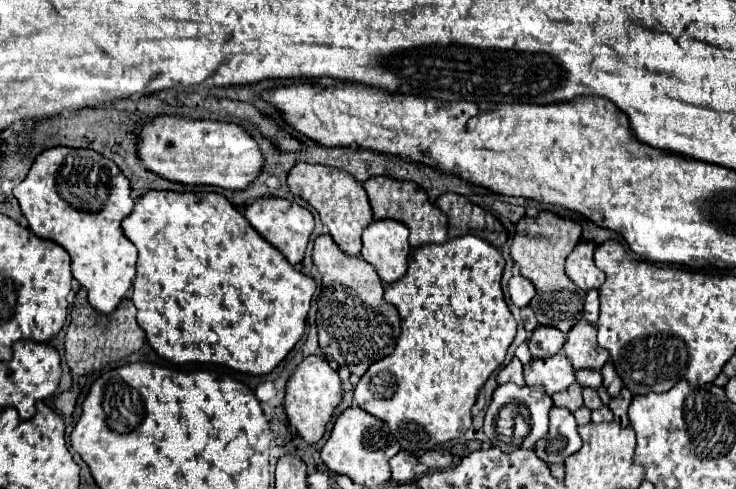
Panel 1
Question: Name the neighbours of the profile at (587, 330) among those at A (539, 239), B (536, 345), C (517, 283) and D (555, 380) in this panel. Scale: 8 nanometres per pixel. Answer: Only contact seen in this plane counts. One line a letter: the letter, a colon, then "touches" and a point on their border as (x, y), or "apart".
A: touches (574, 325)
B: touches (565, 341)
C: apart
D: touches (569, 360)

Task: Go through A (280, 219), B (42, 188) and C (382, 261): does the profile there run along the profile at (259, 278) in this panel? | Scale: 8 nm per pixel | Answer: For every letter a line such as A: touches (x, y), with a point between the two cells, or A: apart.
A: touches (267, 240)
B: touches (131, 241)
C: apart

